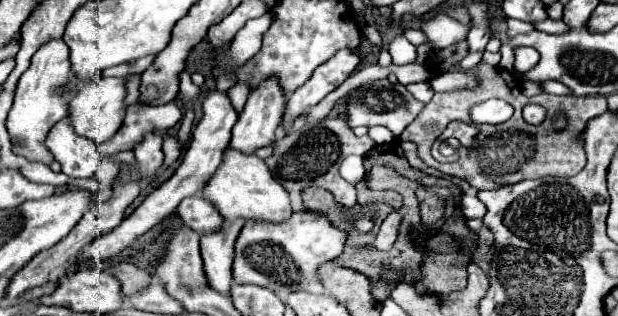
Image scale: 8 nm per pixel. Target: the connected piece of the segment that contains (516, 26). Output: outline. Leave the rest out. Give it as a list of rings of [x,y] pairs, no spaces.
[[[507,19],[507,24],[508,24],[508,36],[513,37],[517,34],[520,33],[530,33],[531,31],[534,31],[535,28],[533,27],[532,24],[523,22],[520,20],[516,19]]]

